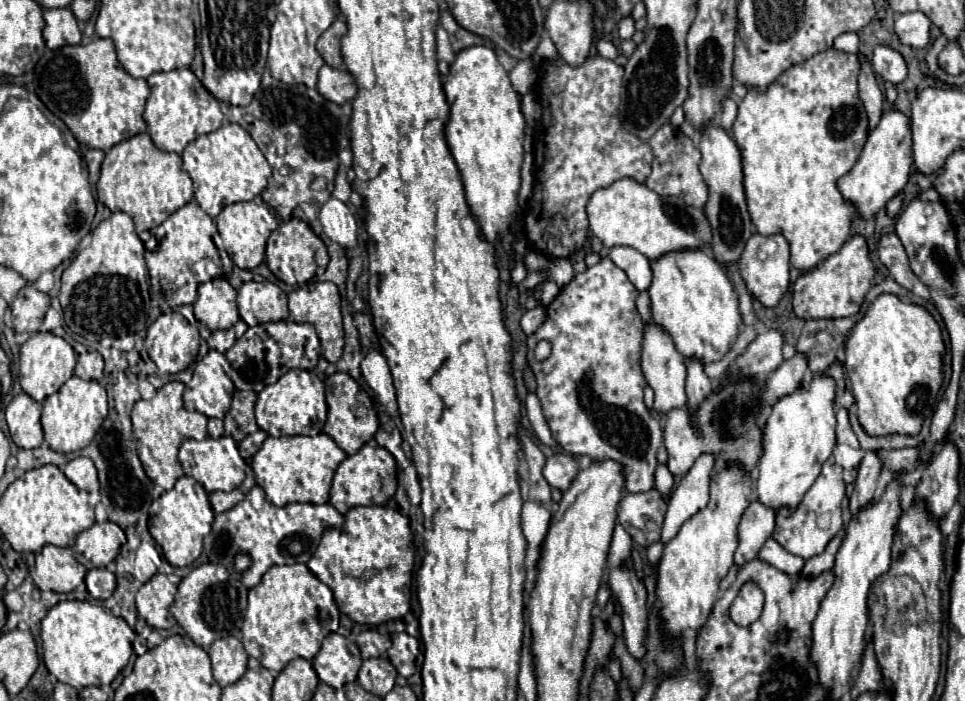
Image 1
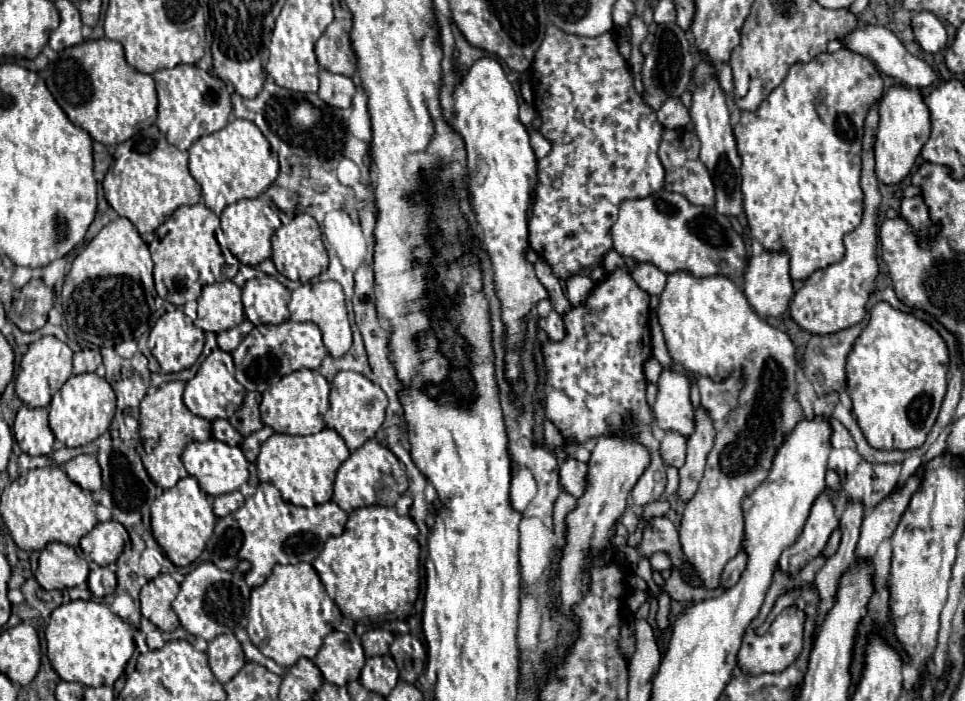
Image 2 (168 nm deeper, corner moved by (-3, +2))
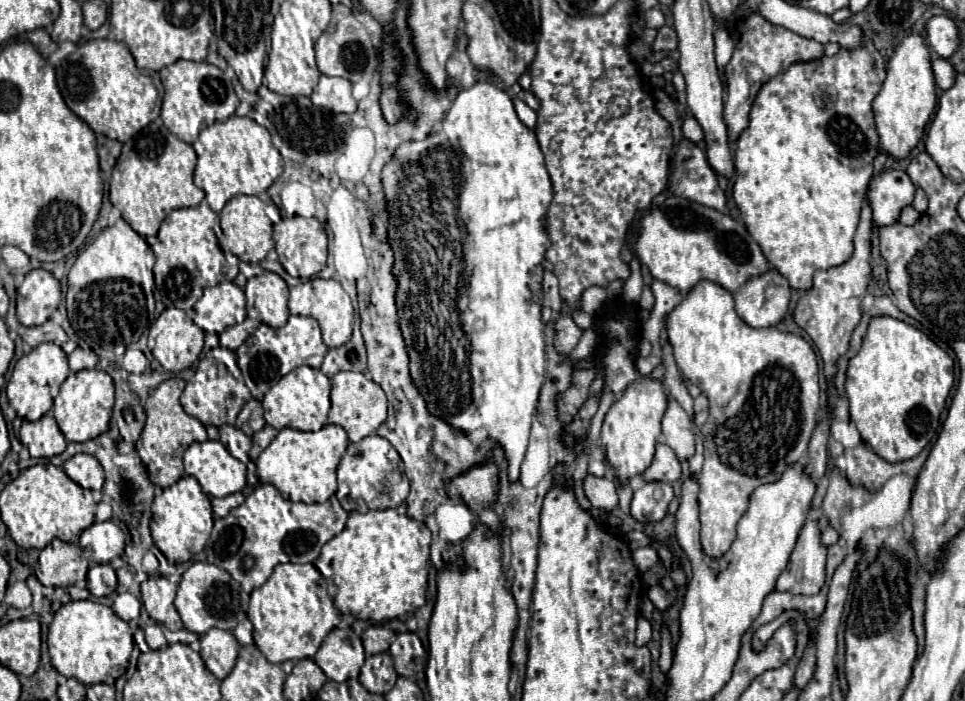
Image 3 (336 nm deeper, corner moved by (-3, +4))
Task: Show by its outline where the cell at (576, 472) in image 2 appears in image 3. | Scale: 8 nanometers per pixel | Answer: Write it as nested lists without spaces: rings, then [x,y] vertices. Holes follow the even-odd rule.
[[[588,475],[584,481],[584,493],[588,501],[598,509],[612,511],[618,507],[618,493],[616,493],[616,485],[612,479]]]

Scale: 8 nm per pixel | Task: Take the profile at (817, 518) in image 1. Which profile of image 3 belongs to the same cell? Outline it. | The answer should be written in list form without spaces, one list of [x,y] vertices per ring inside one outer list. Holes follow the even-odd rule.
[[[808,521],[796,541],[788,567],[776,581],[778,591],[814,595],[824,585],[826,547],[820,543],[820,529],[816,521]]]

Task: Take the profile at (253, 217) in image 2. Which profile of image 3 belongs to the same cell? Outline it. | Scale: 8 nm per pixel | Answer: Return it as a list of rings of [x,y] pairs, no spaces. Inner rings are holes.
[[[238,195],[230,199],[224,209],[220,211],[219,219],[228,243],[228,249],[246,263],[260,263],[268,251],[274,249],[272,240],[273,223],[279,222],[281,216],[279,209],[270,200],[261,200],[257,196]]]

